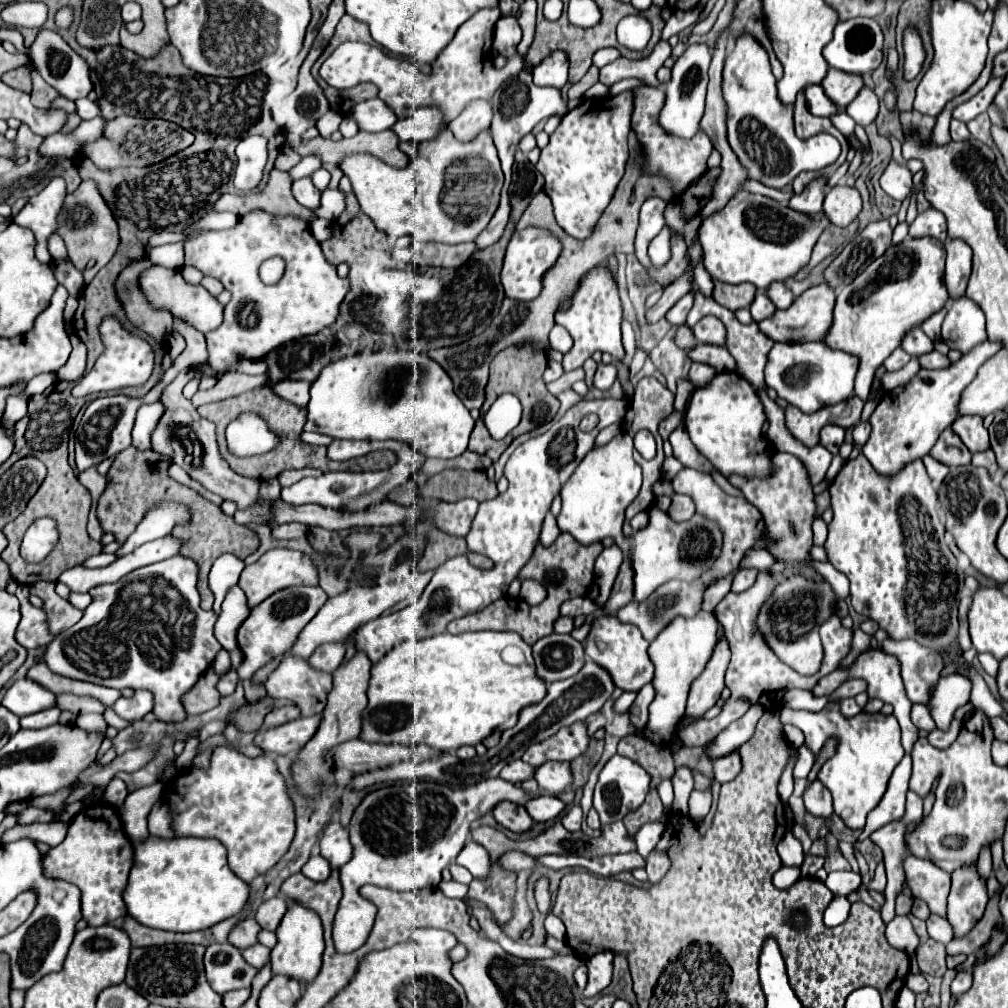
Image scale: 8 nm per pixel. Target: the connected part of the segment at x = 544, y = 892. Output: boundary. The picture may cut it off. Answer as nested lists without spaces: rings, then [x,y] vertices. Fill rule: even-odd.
[[[542,878],[536,882],[536,902],[542,914],[550,912],[550,892],[548,892],[548,880]]]

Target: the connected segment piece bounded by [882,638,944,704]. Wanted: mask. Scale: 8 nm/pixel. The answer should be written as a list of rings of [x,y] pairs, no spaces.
[[[892,638],[882,642],[882,650],[890,656],[896,656],[908,700],[926,704],[934,680],[938,680],[940,672],[944,670],[942,650],[924,646],[916,640]]]

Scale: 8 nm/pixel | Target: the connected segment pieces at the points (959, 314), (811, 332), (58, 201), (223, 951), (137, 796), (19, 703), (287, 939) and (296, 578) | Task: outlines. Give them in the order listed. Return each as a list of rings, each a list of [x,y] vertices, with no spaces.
[[[966,296],[962,300],[954,300],[944,318],[940,338],[950,350],[960,350],[962,354],[968,352],[974,344],[986,340],[984,312]]]
[[[818,284],[804,290],[798,298],[794,298],[790,308],[776,310],[774,316],[758,322],[758,326],[774,342],[818,342],[826,334],[826,328],[830,328],[832,310],[834,310],[834,290],[826,288],[826,284]]]
[[[56,176],[42,194],[36,194],[28,200],[28,204],[14,216],[14,224],[24,226],[34,232],[36,236],[36,256],[40,262],[50,264],[52,256],[46,248],[48,236],[54,234],[56,228],[56,216],[62,208],[62,200],[66,196],[66,184],[64,178]]]
[[[210,944],[204,954],[204,968],[208,984],[214,992],[230,992],[238,988],[250,988],[256,968],[242,960],[242,952],[232,944]]]
[[[154,782],[146,788],[140,788],[132,794],[128,794],[126,802],[120,806],[120,818],[124,824],[124,832],[128,838],[132,840],[144,840],[148,836],[148,828],[146,828],[146,818],[152,810],[152,806],[158,802],[158,798],[162,796],[164,784],[162,782]]]
[[[30,678],[16,680],[4,694],[2,706],[6,706],[16,716],[28,716],[56,706],[56,694],[40,686]]]
[[[288,902],[288,910],[276,928],[276,938],[278,938],[278,944],[272,948],[272,954],[270,954],[270,964],[274,962],[272,972],[294,976],[304,984],[308,984],[308,980],[314,980],[314,976],[320,970],[322,952],[324,952],[322,924],[318,914],[314,914],[312,908],[304,908],[302,904]]]
[[[276,548],[276,550],[266,552],[256,564],[246,566],[238,584],[248,598],[248,608],[254,608],[278,590],[284,590],[290,586],[316,586],[318,572],[314,572],[314,564],[310,564],[310,558],[306,554],[302,554],[298,550],[288,550],[288,548],[286,550]]]

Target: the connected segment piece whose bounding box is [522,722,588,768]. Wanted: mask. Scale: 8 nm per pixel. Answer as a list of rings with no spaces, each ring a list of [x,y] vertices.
[[[572,724],[570,728],[562,728],[556,736],[550,740],[544,740],[542,744],[530,746],[524,754],[522,760],[530,766],[538,766],[546,760],[572,760],[586,752],[588,746],[588,734],[586,734],[586,724]]]

